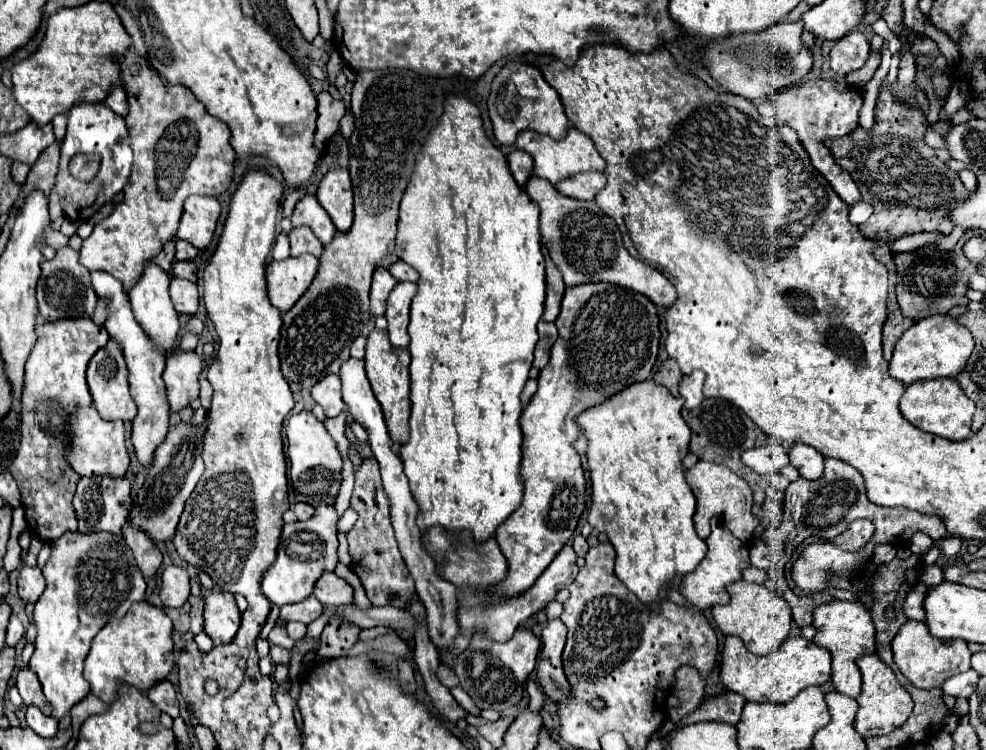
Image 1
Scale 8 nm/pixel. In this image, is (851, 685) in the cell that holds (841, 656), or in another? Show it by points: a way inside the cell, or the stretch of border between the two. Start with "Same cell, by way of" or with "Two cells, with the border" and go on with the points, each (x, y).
Same cell, by way of (845, 687)

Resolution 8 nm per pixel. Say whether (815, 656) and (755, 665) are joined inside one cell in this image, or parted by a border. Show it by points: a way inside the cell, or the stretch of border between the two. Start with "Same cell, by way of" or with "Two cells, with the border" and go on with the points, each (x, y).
Same cell, by way of (787, 674)

